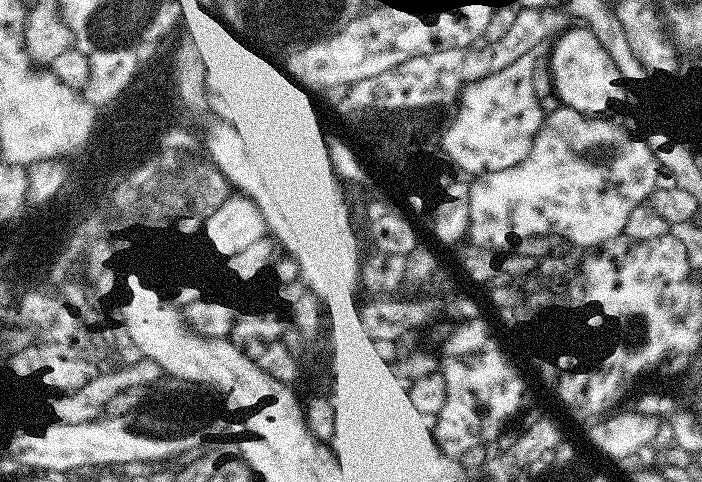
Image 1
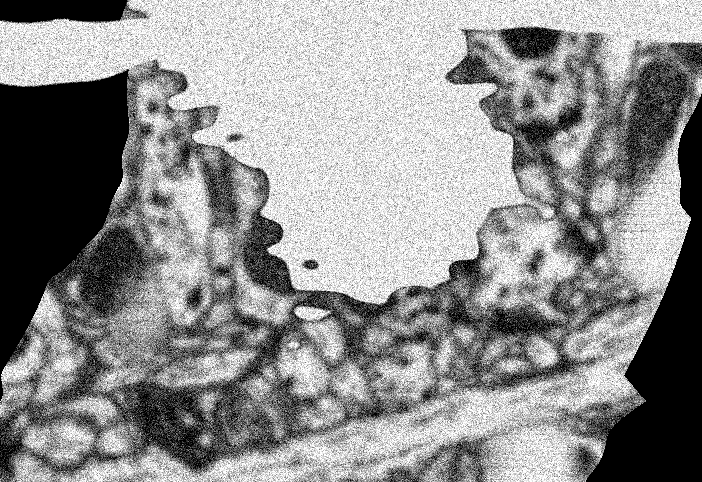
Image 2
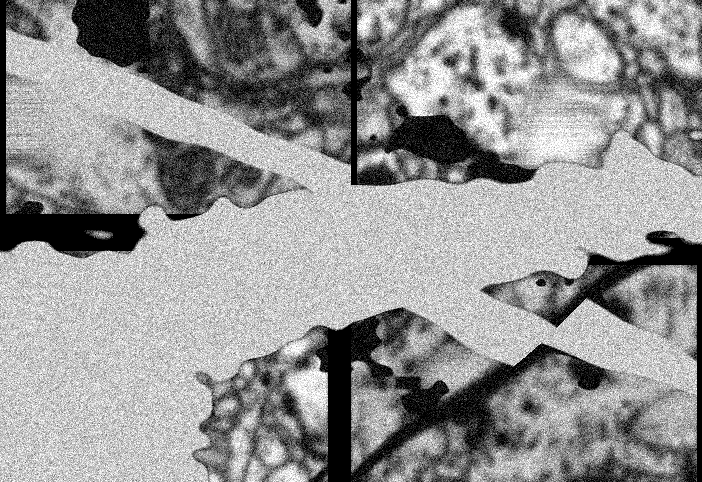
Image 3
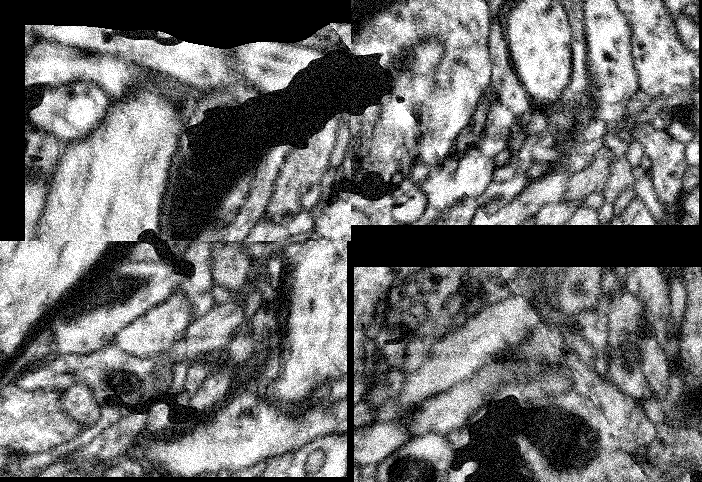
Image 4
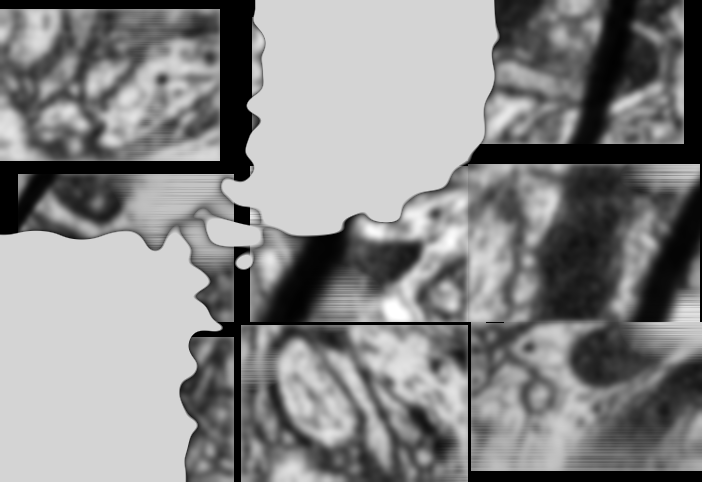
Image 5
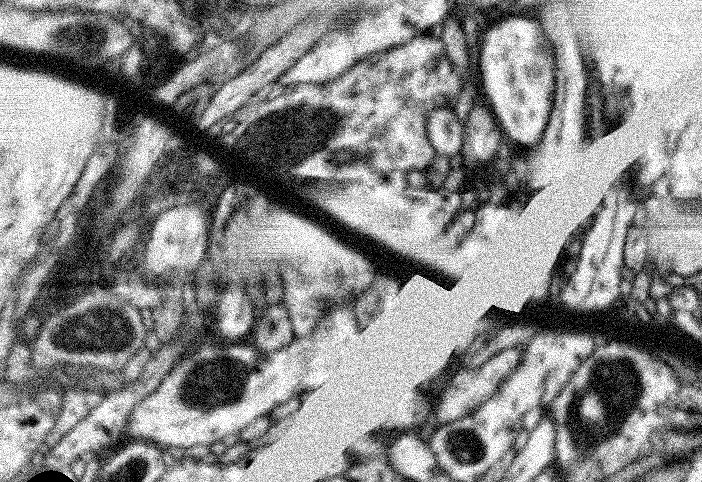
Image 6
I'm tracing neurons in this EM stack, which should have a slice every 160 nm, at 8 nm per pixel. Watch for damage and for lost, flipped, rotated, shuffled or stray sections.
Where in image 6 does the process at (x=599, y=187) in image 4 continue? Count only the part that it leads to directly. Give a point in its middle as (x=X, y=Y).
(x=636, y=252)

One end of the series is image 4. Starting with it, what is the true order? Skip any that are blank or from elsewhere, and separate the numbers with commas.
4, 6, 5, 1, 2, 3

